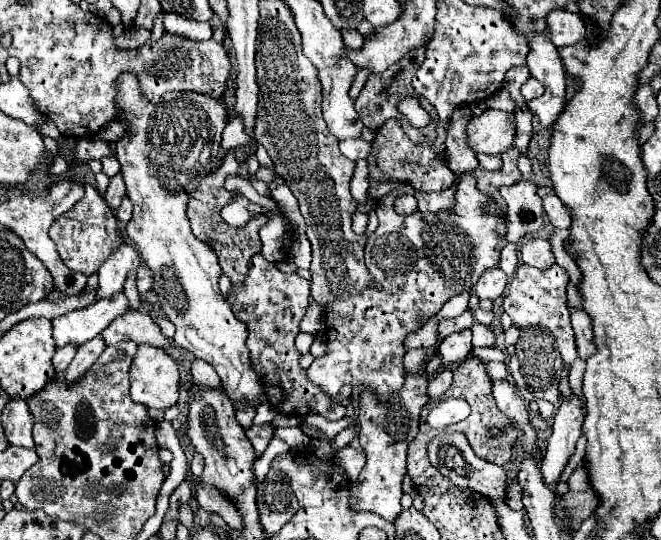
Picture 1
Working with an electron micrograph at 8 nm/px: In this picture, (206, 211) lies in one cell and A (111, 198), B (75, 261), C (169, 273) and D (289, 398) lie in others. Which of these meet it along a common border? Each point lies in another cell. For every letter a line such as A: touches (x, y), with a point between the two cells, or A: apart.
A: apart
B: apart
C: touches (191, 228)
D: touches (248, 269)

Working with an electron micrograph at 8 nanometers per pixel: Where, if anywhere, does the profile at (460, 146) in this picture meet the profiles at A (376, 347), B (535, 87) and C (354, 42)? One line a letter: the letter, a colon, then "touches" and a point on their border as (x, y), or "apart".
A: touches (464, 171)
B: apart
C: apart

